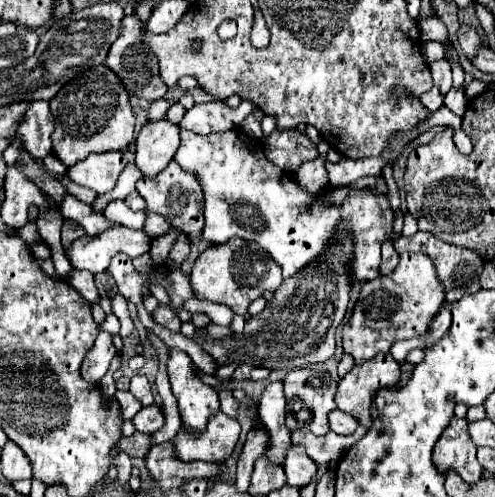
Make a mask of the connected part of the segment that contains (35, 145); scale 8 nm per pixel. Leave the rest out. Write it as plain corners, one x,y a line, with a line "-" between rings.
32,101
24,121
18,127
16,137
24,141
24,149
38,159
44,159
52,149
52,135
54,119
48,107
48,101

